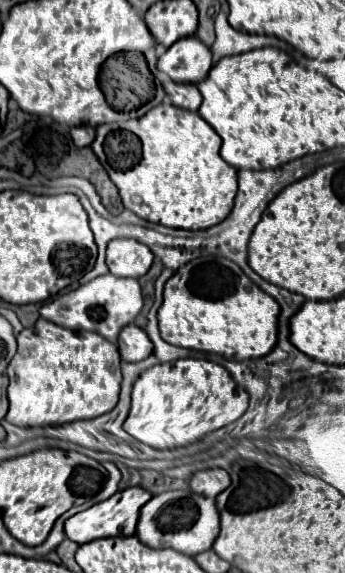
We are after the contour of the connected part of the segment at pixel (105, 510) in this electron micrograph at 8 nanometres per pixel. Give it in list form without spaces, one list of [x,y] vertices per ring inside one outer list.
[[[126,488],[122,492],[116,492],[114,496],[110,496],[108,500],[104,502],[98,502],[94,506],[94,512],[92,512],[92,506],[70,516],[64,524],[64,532],[70,540],[74,540],[76,544],[86,544],[90,540],[96,540],[96,538],[108,538],[108,536],[132,536],[136,532],[136,522],[138,522],[138,514],[140,514],[140,508],[152,498],[150,492],[146,492],[144,488]]]

